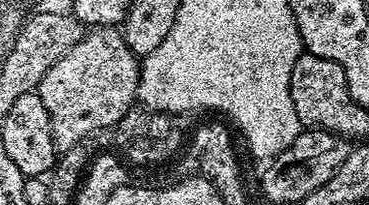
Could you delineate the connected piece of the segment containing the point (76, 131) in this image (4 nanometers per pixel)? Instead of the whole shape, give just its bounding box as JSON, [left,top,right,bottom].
[36,27,141,152]

